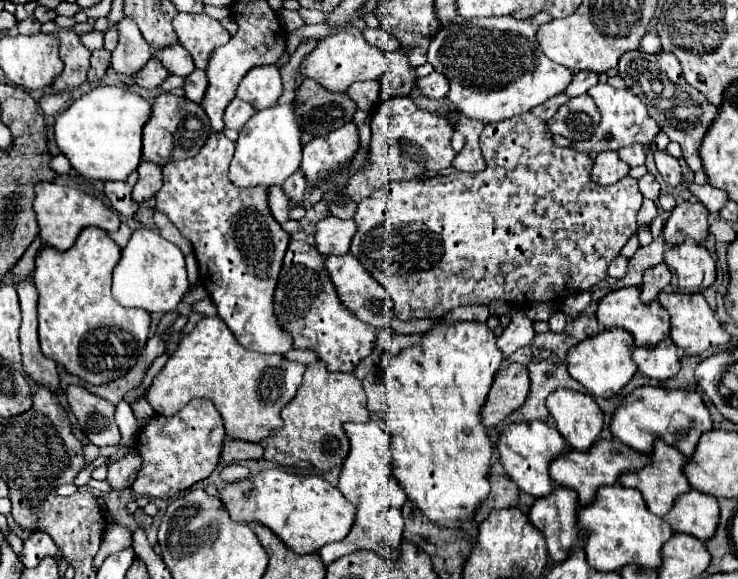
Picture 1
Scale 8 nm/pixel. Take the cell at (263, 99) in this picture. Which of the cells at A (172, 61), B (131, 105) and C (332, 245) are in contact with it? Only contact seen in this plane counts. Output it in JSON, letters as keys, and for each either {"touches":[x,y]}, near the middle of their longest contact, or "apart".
{"A":"apart","B":"apart","C":"apart"}

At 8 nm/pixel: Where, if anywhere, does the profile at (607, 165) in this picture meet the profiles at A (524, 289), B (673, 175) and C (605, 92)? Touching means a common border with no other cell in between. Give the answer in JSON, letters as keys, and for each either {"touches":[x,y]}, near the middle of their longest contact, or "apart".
{"A":{"touches":[600,184]},"B":"apart","C":{"touches":[607,150]}}

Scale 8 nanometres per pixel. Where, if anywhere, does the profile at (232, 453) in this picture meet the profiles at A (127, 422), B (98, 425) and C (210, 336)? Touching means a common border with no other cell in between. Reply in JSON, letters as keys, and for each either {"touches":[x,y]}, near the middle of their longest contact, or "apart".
{"A":"apart","B":"apart","C":{"touches":[242,440]}}

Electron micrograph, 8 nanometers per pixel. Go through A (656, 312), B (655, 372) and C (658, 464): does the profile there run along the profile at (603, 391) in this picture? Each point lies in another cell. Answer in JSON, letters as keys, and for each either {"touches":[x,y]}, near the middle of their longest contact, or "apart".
{"A":{"touches":[625,330]},"B":{"touches":[634,360]},"C":"apart"}

